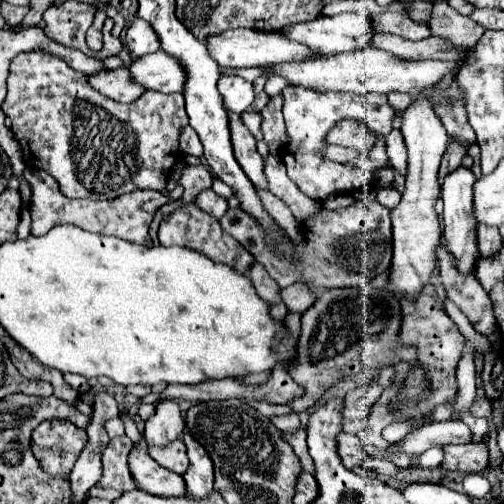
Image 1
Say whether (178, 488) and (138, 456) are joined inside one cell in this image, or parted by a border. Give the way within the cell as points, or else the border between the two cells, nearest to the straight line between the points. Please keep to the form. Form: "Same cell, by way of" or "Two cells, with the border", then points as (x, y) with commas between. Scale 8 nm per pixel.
Same cell, by way of (144, 481)

